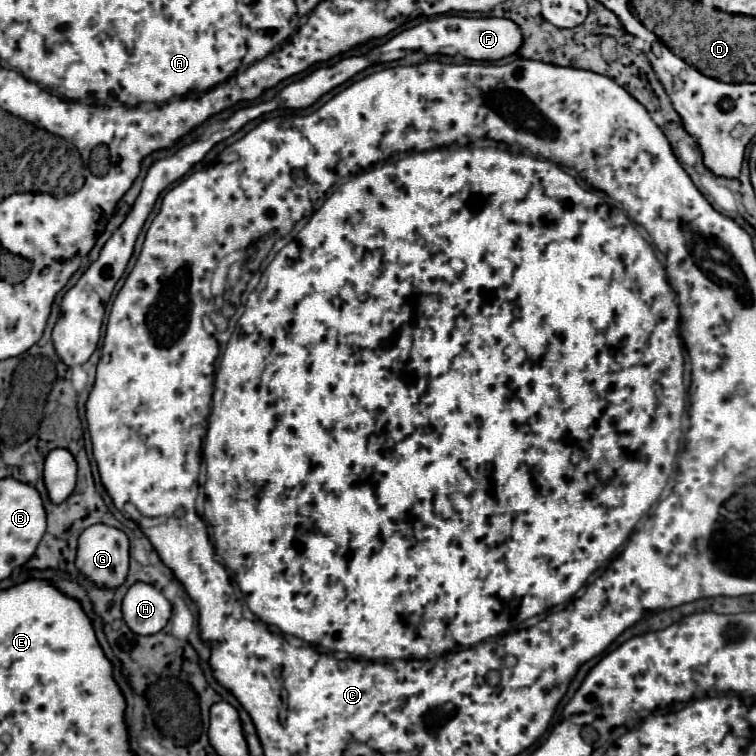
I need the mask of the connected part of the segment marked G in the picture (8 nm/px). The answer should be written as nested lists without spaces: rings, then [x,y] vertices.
[[[97,523],[93,527],[87,527],[79,537],[79,549],[77,549],[77,567],[85,577],[99,583],[101,587],[119,587],[129,569],[129,539],[123,531]]]

